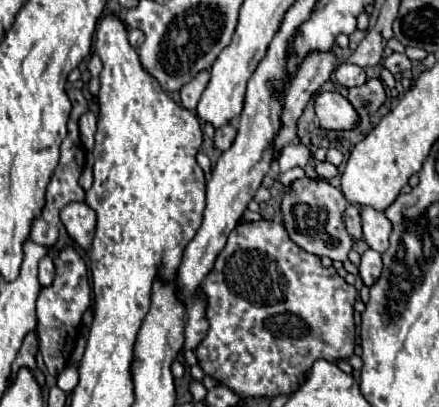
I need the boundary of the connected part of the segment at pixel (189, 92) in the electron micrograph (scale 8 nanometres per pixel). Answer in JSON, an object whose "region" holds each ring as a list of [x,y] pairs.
{"region":[[[205,69],[203,73],[199,73],[199,77],[191,79],[187,85],[183,85],[183,89],[181,89],[181,103],[183,103],[183,107],[187,107],[187,109],[195,109],[197,107],[199,97],[201,97],[203,89],[209,83],[209,77],[211,77],[211,71]]]}

